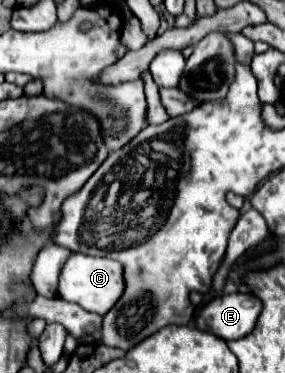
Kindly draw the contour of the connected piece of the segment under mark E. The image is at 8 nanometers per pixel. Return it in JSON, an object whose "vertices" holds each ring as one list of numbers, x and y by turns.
{"vertices":[[221,294,195,312,195,326,223,340,249,334,261,312,261,302,251,294]]}

